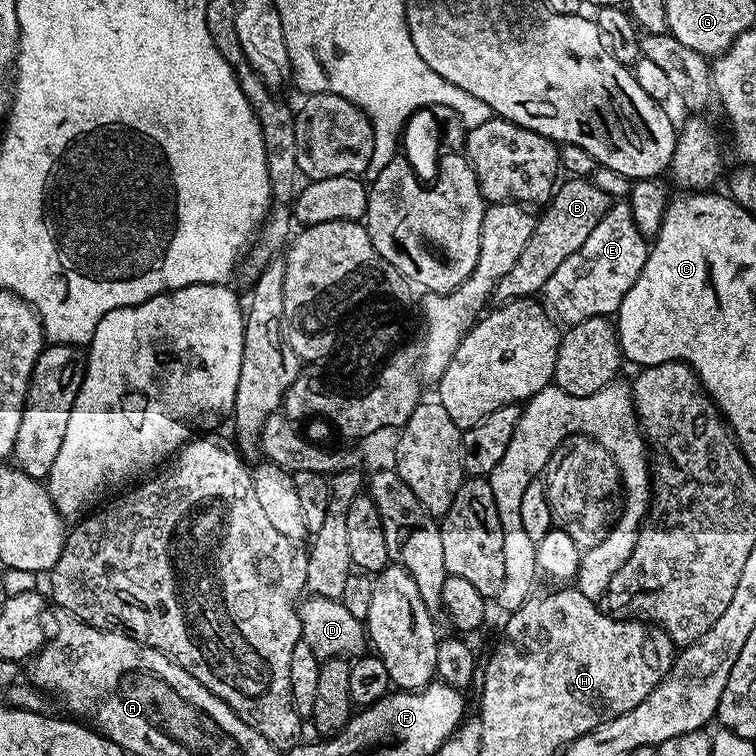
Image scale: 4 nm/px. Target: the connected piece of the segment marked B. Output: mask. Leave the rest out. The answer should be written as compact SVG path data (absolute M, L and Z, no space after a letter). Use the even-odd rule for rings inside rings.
M568 178L565 181L552 193L552 199L543 205L541 212L544 213L539 213L534 234L530 234L518 262L514 262L513 268L503 276L502 282L498 282L495 294L497 301L522 300L543 293L554 270L558 270L558 266L562 266L562 262L566 262L566 258L570 258L570 254L574 254L574 250L586 242L594 226L606 218L608 209L614 203L611 196L598 189L588 178Z

